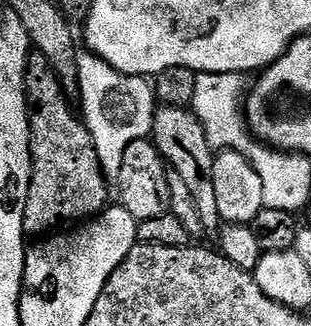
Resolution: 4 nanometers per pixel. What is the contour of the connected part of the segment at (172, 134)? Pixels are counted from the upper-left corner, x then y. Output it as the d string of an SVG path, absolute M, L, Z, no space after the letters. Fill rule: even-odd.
M161 105L153 116L153 126L150 141L158 148L171 170L182 176L186 188L190 188L194 196L194 205L198 208L198 216L202 219L205 231L213 232L221 229L218 200L214 193L214 160L216 154L212 149L210 140L206 140L206 128L185 107L170 107Z

